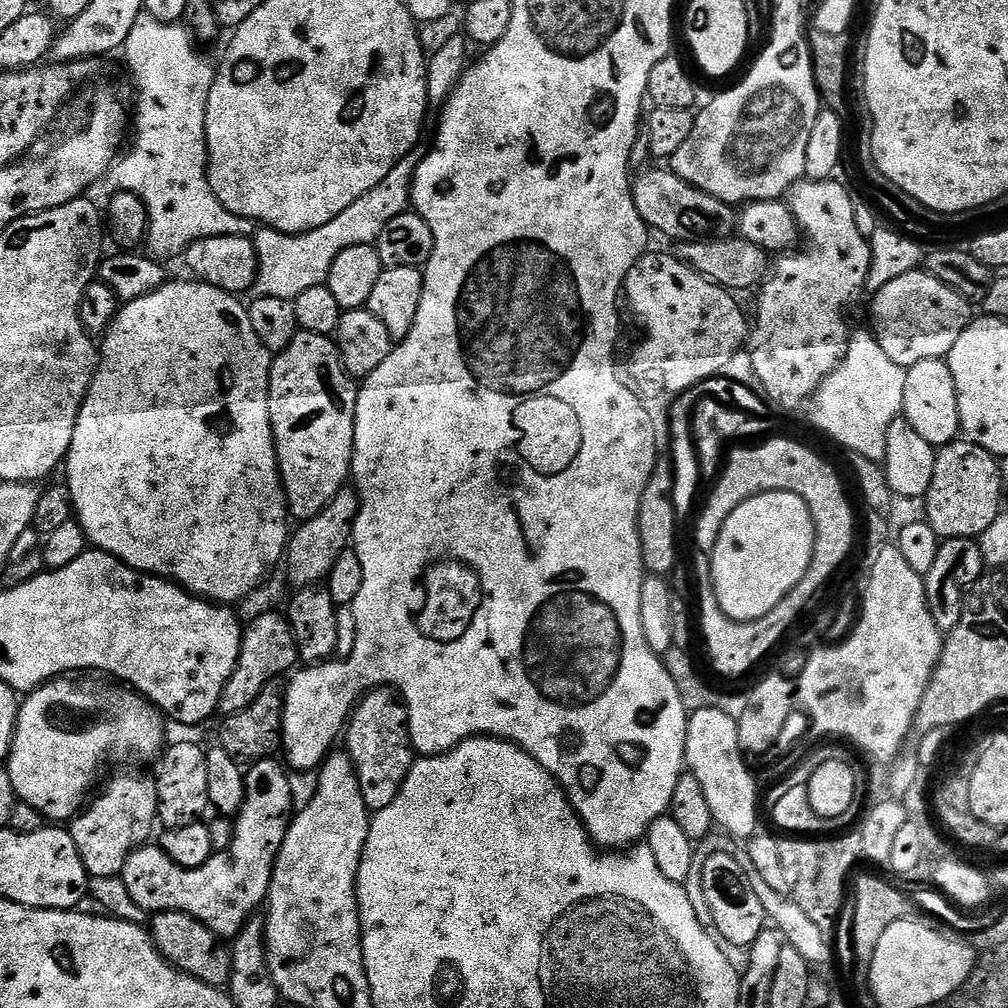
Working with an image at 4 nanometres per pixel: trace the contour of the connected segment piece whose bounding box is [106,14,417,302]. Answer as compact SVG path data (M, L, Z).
M147 14L140 16L138 22L130 29L130 38L126 38L122 49L122 57L132 71L132 80L140 91L140 97L134 104L134 132L132 149L128 156L121 155L112 165L106 176L106 184L112 192L129 192L138 196L146 208L148 215L148 234L146 248L155 259L169 262L183 257L188 247L202 238L218 238L219 236L254 237L258 256L258 274L254 292L256 296L270 298L286 298L295 302L298 294L310 290L310 286L327 285L330 266L334 266L334 258L342 254L342 250L350 250L350 246L375 245L378 234L393 219L403 212L409 211L412 202L412 176L416 172L417 161L409 158L398 162L374 190L366 190L358 202L353 202L333 218L326 226L318 226L318 230L285 234L273 228L261 227L260 233L255 220L247 220L236 216L214 194L208 181L208 139L206 138L206 110L212 83L216 77L216 68L211 64L198 47L191 31L183 23L163 24Z

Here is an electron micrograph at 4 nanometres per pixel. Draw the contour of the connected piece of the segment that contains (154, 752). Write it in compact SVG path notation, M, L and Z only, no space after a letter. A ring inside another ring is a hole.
M57 678L40 685L21 699L20 713L16 716L16 729L12 732L12 745L6 761L13 790L19 803L34 806L34 810L42 813L48 822L71 821L85 807L86 797L93 791L92 783L108 763L155 761L166 747L166 717L159 708L131 687L84 679L88 678Z

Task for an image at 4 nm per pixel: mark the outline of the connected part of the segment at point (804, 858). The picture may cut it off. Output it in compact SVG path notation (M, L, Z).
M852 830L841 840L836 838L812 838L809 844L800 844L796 848L796 861L791 861L791 871L787 873L790 885L790 899L806 913L806 918L814 926L828 930L840 916L840 907L844 904L844 883L848 880L848 871L863 857L862 834Z

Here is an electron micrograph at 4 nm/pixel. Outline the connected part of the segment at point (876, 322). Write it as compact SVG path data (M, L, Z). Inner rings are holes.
M917 268L894 278L884 289L880 289L871 297L872 325L870 331L876 337L878 346L888 355L890 362L898 362L904 369L913 368L918 362L927 360L943 360L954 350L954 342L962 335L962 330L973 319L973 305L965 300L950 286L943 284L930 272Z

